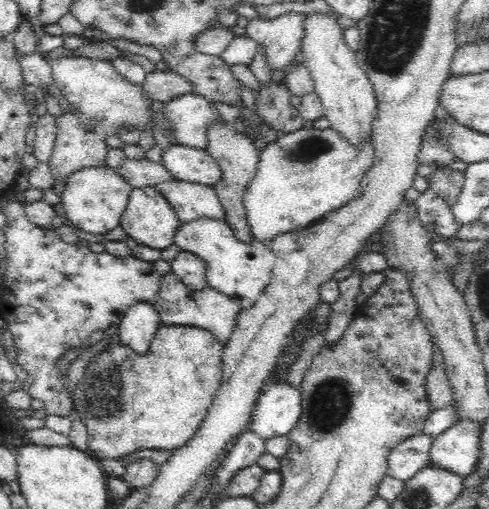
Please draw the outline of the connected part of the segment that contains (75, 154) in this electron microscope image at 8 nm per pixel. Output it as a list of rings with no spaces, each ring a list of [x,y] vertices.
[[[75,56],[60,57],[47,64],[51,66],[56,88],[76,112],[56,118],[54,148],[47,162],[57,183],[67,183],[71,173],[83,168],[105,166],[109,149],[105,139],[110,135],[119,136],[119,127],[133,127],[141,133],[154,126],[154,112],[149,108],[153,101],[143,94],[143,84],[131,84],[117,73],[109,60]]]

